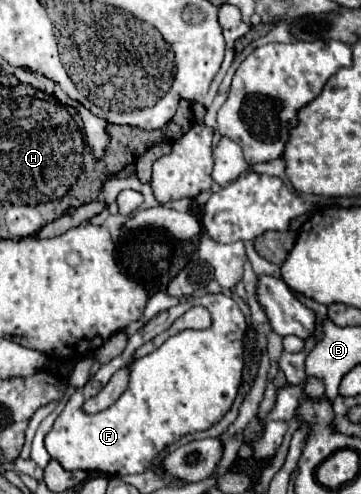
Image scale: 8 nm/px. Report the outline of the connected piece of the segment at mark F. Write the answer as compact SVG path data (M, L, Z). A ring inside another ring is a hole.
M207 294L183 300L169 310L159 312L129 338L127 362L143 342L165 332L165 328L193 306L205 306L211 312L213 324L207 330L183 330L163 342L155 352L135 360L131 364L127 390L107 410L87 416L81 410L81 404L89 396L95 396L125 364L123 356L103 364L83 388L73 392L65 410L45 436L49 456L61 462L65 470L99 470L111 476L143 474L169 444L185 434L211 428L227 414L237 398L243 370L243 314L233 298L225 294Z

